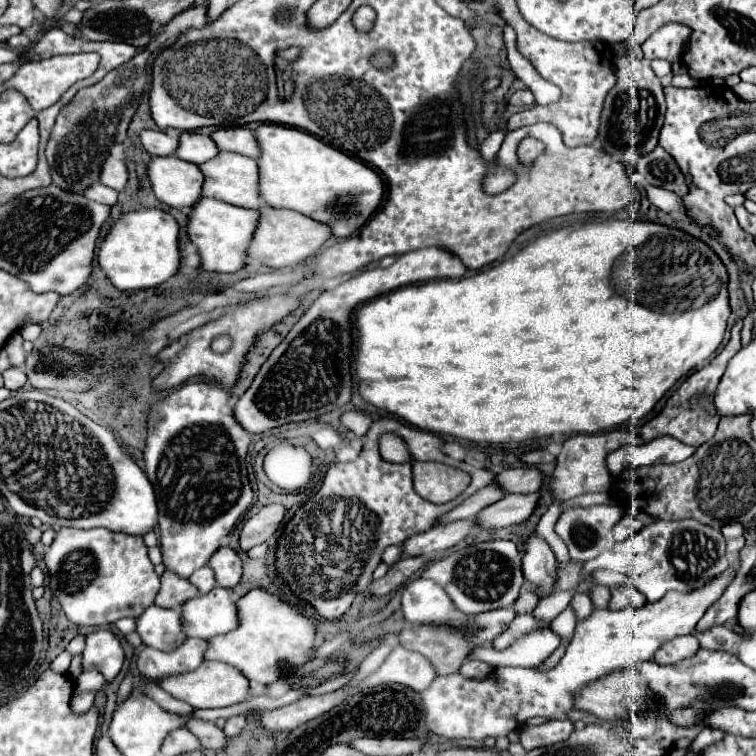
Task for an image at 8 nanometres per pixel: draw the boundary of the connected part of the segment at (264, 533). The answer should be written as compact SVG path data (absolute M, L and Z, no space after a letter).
M268 504L260 508L252 518L246 520L242 532L240 532L240 548L242 552L248 552L252 546L266 542L278 528L286 514L286 508L280 504Z

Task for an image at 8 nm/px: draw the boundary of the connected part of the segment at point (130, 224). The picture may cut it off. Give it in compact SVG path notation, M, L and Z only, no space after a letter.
M142 208L122 214L108 230L98 250L98 264L118 290L154 288L178 270L178 224L158 208Z

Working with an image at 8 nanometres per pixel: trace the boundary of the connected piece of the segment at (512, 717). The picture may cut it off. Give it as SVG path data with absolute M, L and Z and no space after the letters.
M732 560L722 574L688 594L668 592L658 602L644 604L642 608L624 608L620 612L594 610L586 620L576 624L576 634L566 654L550 670L502 666L482 680L466 678L460 672L438 676L424 692L420 692L426 714L426 730L448 740L484 740L488 736L508 736L534 716L542 716L546 720L566 720L568 712L574 710L578 692L584 686L612 672L648 662L664 642L690 634L704 612L724 594L738 570L740 562Z

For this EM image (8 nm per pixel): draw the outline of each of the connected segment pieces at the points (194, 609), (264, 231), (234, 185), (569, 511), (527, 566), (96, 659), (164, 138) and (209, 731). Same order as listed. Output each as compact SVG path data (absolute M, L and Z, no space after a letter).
M212 588L204 596L194 596L180 606L182 630L186 636L196 638L212 638L218 634L226 634L238 626L236 606L230 600L230 592L226 588Z
M262 206L258 212L260 212L258 226L256 226L254 234L252 234L252 242L250 242L248 250L246 250L246 254L250 258L254 258L254 252L256 252L256 260L262 262L264 266L270 266L270 268L298 266L306 258L314 256L330 236L328 226L320 226L320 222L314 222L314 220L294 212L294 210Z
M218 152L210 162L200 164L198 168L204 174L202 196L216 198L240 208L250 208L250 210L256 210L262 206L260 194L258 194L258 166L254 158L232 154L232 152Z
M596 504L596 506L572 506L566 508L558 522L556 522L556 534L566 542L568 550L570 550L570 558L574 560L592 560L596 558L604 548L610 548L614 544L612 540L612 528L618 524L618 520L622 518L622 510L618 506L610 506L610 504Z
M536 532L524 538L524 556L522 572L528 582L538 586L544 592L550 592L556 578L556 558L548 542L542 540Z
M98 630L86 636L86 648L82 652L82 670L98 670L112 682L124 664L124 650L120 640L108 632Z
M142 130L140 142L150 156L172 156L174 150L178 148L176 134L170 136L162 130Z
M188 714L184 718L186 718L186 728L194 736L198 736L198 740L200 740L200 744L204 748L218 750L218 748L224 748L226 746L226 736L224 736L224 732L214 722L206 722L206 720L194 718L192 714Z

